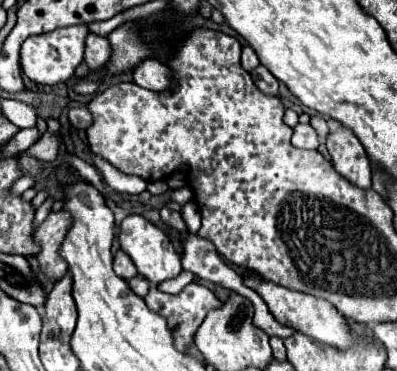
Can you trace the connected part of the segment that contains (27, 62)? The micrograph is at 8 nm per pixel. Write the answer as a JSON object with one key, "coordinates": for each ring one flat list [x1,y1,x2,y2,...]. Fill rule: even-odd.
{"coordinates":[[81,23,81,25,61,27,61,29,51,31,51,33,31,35,21,45,21,67,23,67,23,73,31,81,43,83,43,85,55,85,55,83,63,83,63,81,71,79,75,69,77,69,77,65,83,61,85,39,87,39,89,33,91,33,89,27,85,23]]}

